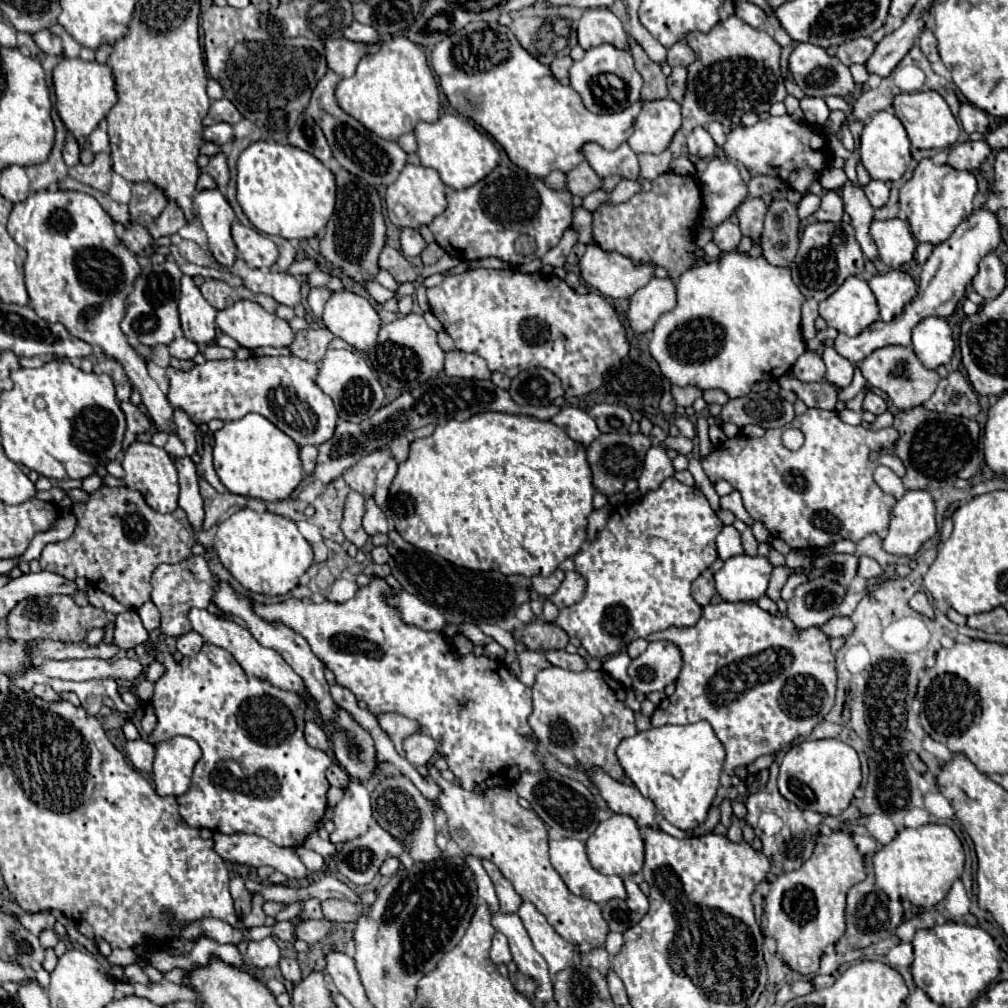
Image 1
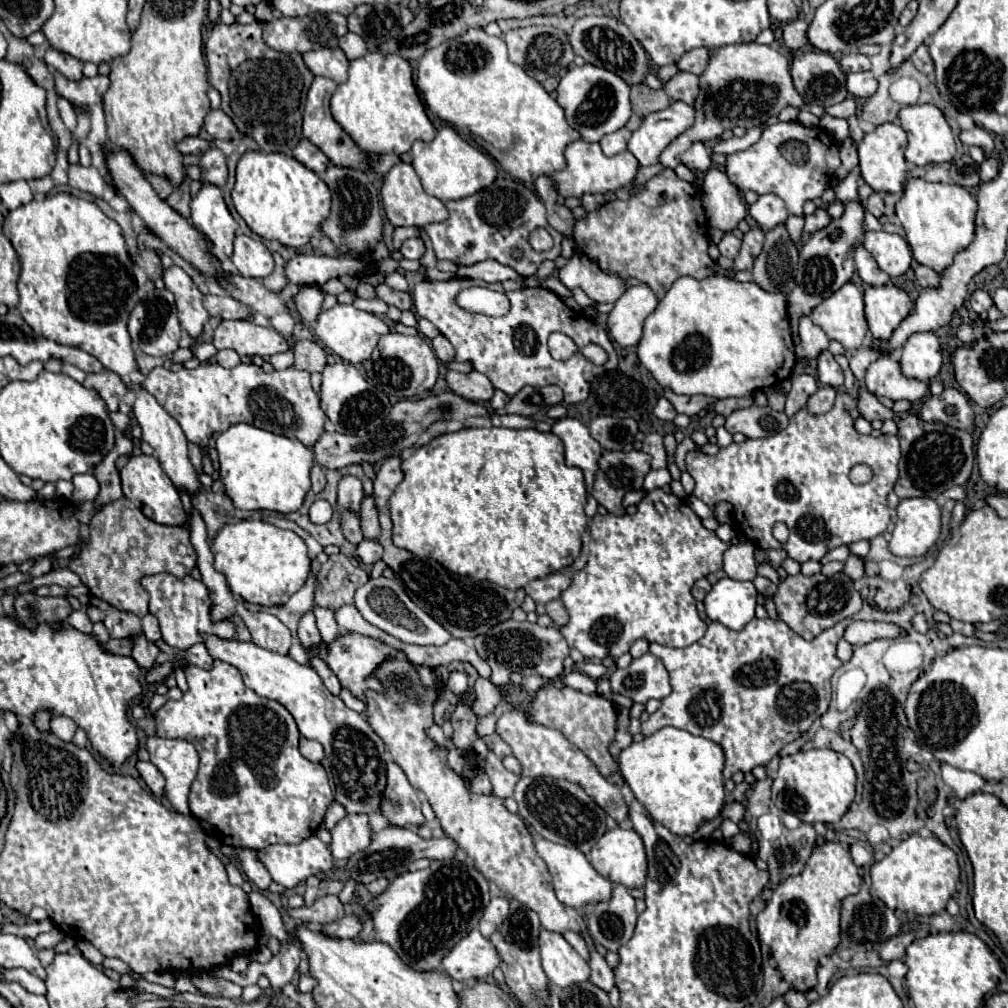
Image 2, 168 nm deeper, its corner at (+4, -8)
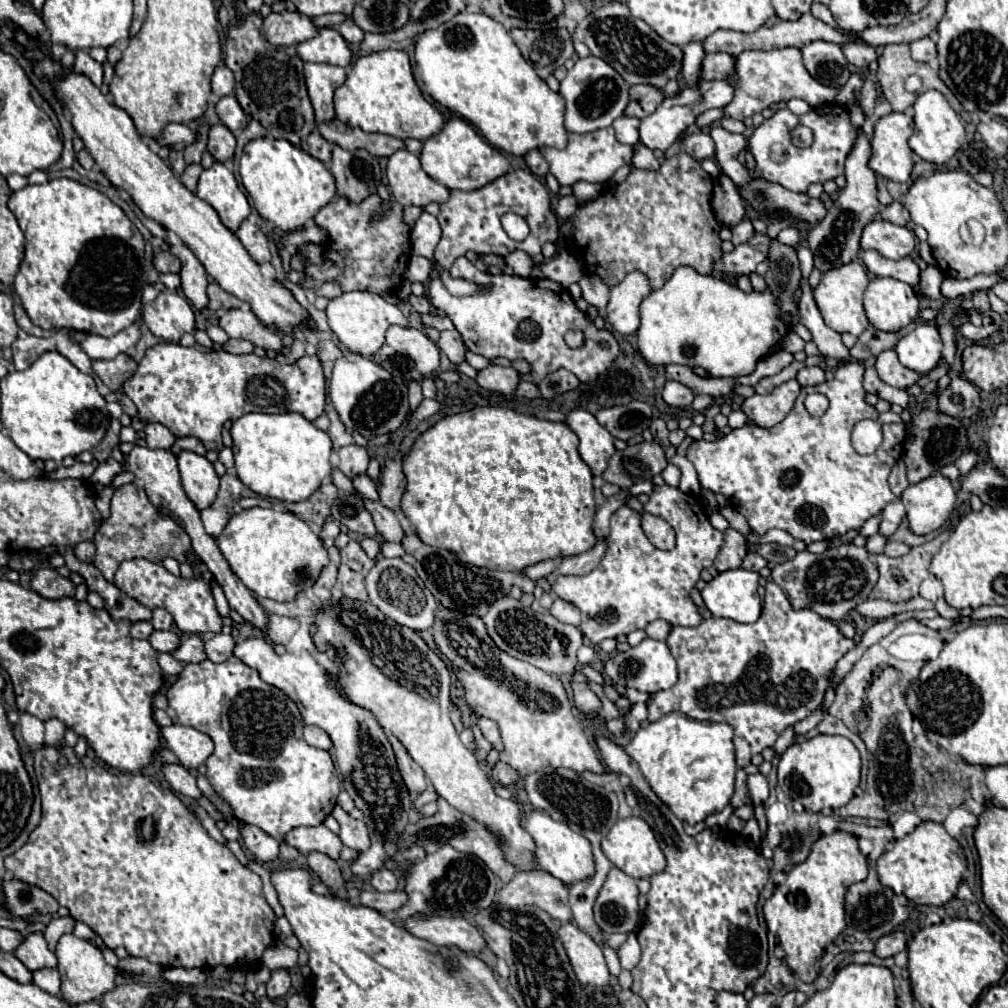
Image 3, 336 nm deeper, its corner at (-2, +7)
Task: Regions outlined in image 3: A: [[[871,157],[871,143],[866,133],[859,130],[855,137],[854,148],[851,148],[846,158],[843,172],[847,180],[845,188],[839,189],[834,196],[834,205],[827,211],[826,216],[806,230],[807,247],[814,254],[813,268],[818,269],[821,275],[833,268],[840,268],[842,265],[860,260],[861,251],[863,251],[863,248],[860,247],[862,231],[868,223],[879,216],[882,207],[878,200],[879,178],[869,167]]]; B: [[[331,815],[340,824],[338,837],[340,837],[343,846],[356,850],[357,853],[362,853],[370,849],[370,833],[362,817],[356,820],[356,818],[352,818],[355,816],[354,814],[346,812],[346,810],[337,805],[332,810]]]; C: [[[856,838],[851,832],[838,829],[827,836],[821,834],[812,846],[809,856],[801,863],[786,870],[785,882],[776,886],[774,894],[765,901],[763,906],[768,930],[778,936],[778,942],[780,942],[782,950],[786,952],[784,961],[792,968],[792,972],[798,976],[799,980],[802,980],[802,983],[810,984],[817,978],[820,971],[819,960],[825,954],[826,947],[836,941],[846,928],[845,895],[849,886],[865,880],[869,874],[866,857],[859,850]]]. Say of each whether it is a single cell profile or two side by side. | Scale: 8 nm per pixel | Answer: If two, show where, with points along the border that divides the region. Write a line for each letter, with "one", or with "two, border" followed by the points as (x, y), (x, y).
A: one
B: one
C: one

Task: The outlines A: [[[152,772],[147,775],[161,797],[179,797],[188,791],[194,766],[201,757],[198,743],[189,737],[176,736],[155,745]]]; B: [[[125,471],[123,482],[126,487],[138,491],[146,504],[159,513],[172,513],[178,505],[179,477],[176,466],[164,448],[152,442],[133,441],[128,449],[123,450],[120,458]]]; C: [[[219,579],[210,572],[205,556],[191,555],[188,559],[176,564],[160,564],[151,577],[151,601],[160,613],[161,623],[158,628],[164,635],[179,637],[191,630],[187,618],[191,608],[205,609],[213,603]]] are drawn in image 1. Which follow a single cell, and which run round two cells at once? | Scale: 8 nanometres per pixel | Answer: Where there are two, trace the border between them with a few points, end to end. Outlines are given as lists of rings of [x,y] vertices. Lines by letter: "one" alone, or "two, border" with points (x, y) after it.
A: one
B: one
C: one

